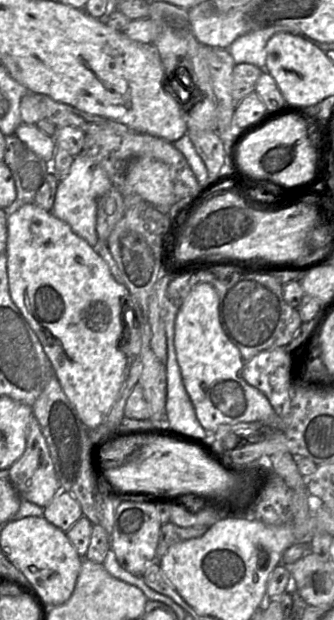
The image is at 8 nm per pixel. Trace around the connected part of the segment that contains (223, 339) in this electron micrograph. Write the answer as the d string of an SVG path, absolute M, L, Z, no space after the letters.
M210 284L196 285L179 307L174 345L185 390L206 437L222 424L249 423L276 416L265 395L242 377L244 360L222 330L218 293Z

